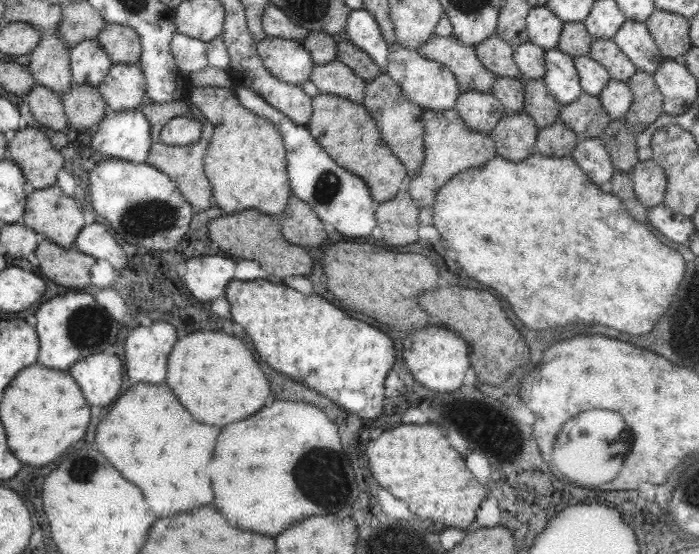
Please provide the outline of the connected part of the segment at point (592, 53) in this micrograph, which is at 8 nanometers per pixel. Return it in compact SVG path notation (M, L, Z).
M593 39L588 56L607 69L611 79L626 83L637 70L612 39Z

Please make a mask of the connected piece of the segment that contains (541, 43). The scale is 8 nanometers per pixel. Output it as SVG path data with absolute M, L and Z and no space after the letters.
M546 5L530 7L525 17L526 41L546 51L555 49L562 23Z

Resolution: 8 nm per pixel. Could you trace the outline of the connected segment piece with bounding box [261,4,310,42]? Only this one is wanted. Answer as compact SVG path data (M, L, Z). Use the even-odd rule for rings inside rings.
M268 4L261 19L262 29L266 37L275 37L287 40L300 41L309 34L307 28L297 26L291 22L279 8Z

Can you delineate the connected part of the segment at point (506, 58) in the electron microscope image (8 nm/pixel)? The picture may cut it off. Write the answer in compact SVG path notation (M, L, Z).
M493 35L473 46L476 58L489 72L499 77L519 77L518 68L512 59L513 47Z

